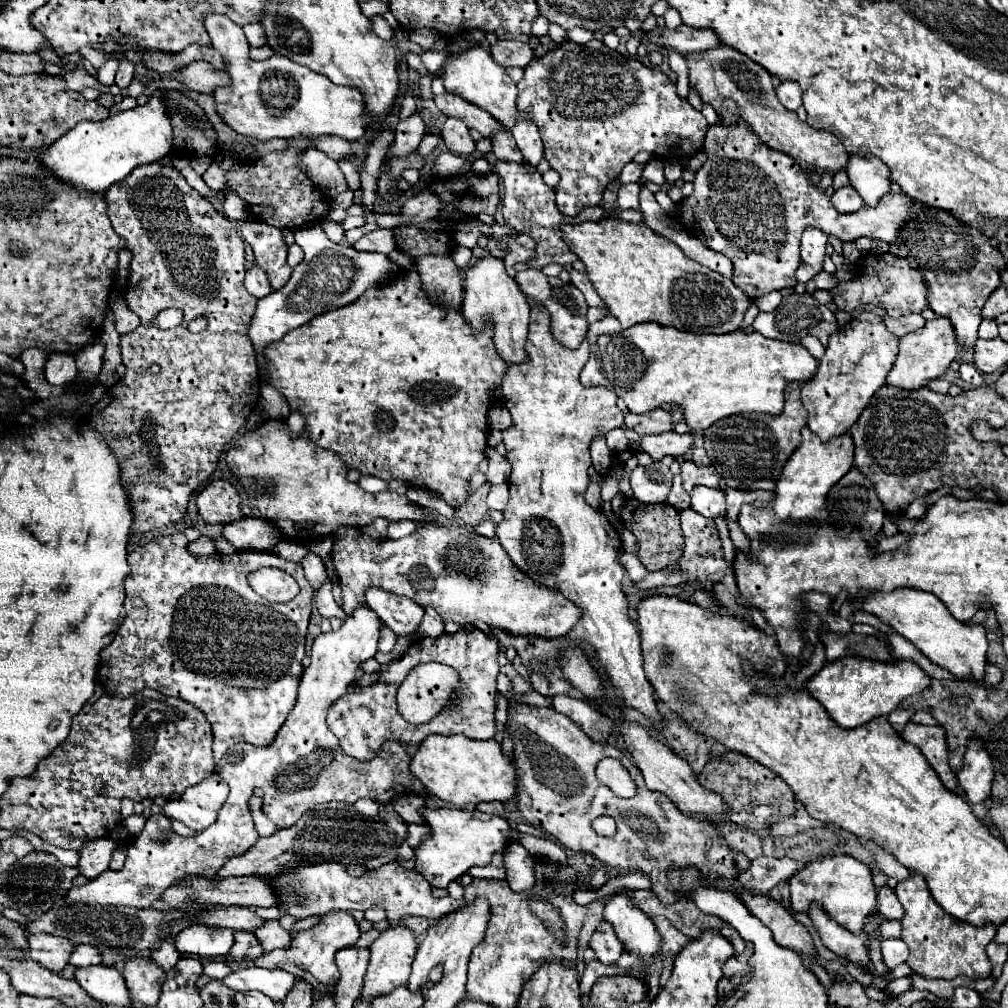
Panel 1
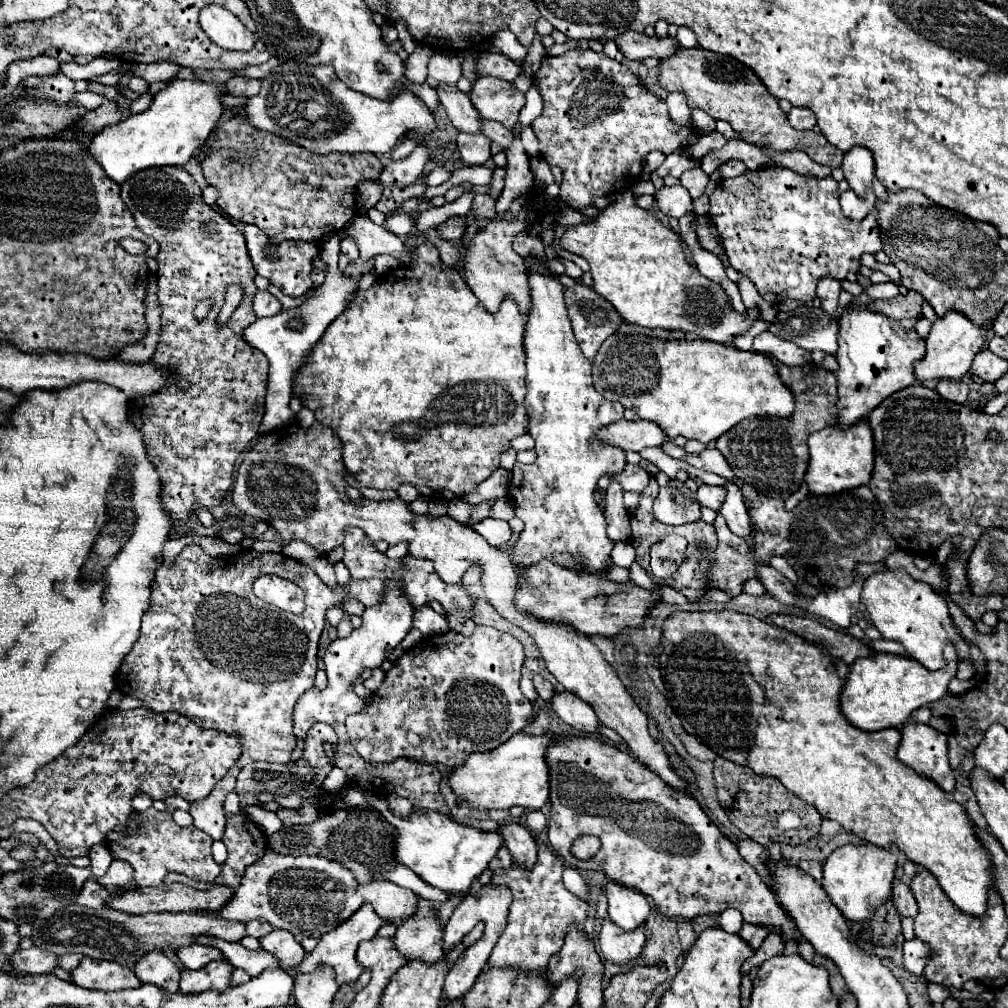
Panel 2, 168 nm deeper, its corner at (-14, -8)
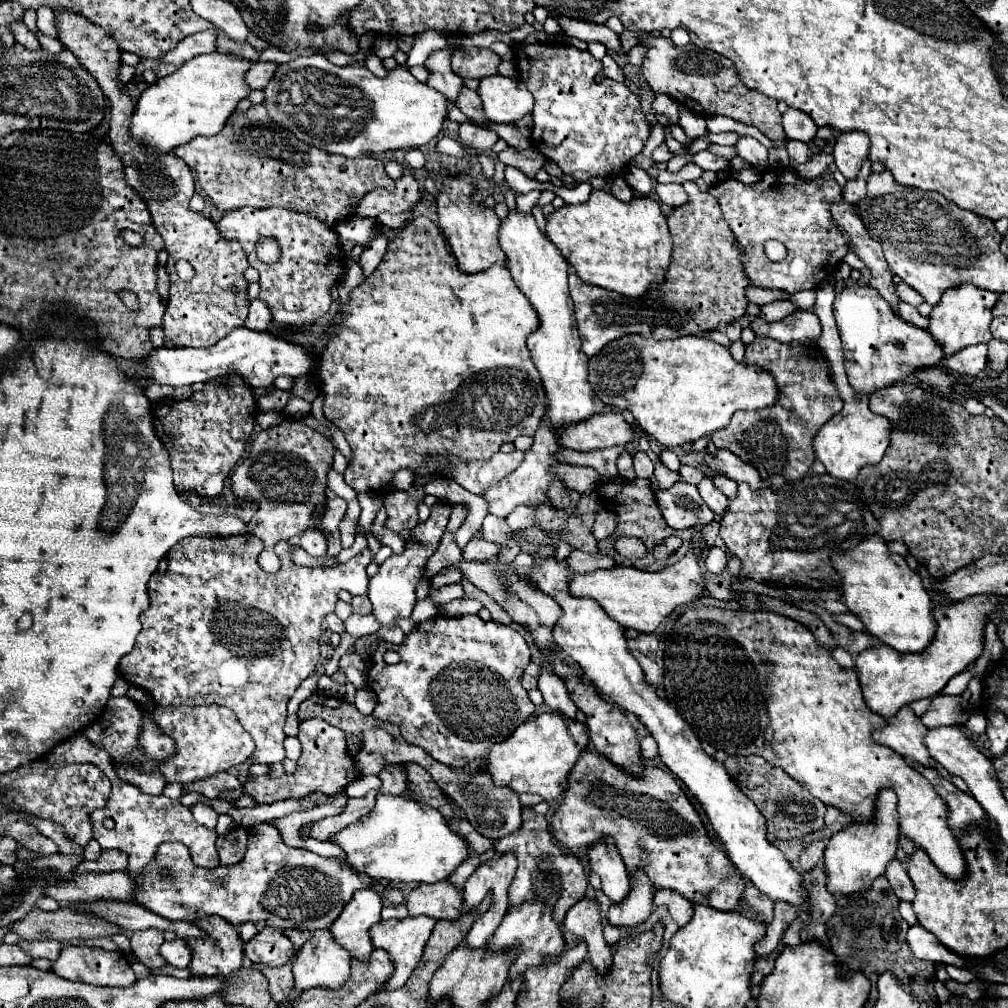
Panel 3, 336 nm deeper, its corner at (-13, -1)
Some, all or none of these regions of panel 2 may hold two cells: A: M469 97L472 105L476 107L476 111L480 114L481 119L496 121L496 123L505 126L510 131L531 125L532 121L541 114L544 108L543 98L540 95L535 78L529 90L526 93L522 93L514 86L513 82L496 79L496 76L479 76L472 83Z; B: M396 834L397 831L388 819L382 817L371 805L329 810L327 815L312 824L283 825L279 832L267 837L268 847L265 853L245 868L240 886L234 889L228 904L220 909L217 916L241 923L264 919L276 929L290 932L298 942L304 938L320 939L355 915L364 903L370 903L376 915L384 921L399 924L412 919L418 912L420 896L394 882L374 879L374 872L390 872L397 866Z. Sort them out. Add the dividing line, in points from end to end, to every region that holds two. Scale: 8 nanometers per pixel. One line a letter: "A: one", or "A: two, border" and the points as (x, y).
A: two, border (525, 93), (524, 102), (517, 121), (519, 126)
B: two, border (268, 847), (275, 852), (294, 856), (321, 855), (345, 865), (360, 882), (374, 880)

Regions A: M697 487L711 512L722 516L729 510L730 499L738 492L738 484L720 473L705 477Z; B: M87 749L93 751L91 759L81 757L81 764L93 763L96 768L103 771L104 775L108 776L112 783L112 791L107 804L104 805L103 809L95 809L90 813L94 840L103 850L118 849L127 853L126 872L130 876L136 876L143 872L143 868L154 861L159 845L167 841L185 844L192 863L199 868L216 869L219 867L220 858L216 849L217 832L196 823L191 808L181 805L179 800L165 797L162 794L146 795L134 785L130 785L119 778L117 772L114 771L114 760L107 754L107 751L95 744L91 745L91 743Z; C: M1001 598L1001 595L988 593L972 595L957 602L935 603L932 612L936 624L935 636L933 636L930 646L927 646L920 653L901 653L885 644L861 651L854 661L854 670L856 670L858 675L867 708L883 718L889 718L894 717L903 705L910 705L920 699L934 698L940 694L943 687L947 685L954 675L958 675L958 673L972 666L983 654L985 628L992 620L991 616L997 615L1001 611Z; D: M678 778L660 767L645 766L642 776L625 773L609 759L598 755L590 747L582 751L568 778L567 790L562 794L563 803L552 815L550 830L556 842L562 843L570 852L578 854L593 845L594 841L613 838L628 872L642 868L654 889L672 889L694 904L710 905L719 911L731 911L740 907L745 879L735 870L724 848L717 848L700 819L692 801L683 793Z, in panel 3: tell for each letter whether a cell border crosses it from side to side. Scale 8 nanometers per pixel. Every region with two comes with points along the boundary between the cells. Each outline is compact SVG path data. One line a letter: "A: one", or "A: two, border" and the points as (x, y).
A: two, border (711, 476), (712, 483), (729, 500)
B: one
C: one
D: one

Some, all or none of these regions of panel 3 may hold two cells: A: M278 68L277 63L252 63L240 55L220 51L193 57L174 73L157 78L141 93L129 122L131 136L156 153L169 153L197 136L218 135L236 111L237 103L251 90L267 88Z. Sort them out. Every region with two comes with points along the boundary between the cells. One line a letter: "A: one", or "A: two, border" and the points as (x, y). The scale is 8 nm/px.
A: two, border (253, 63), (244, 75), (244, 80), (251, 89)

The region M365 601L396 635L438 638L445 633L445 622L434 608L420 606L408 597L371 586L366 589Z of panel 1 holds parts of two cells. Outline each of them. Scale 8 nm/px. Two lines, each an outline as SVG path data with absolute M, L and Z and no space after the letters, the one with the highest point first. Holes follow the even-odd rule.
M371 586L365 592L366 605L376 612L383 625L399 636L416 636L424 607L399 594Z
M424 607L424 617L420 623L420 627L416 633L418 638L438 638L445 633L444 631L445 622L438 615L438 612L432 607Z

